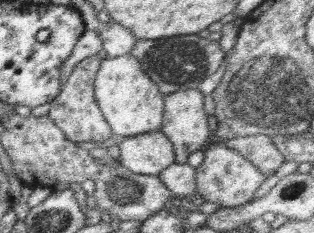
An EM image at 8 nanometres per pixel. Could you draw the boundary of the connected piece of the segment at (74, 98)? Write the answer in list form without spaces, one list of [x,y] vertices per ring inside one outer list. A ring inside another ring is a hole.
[[[91,55],[75,65],[67,83],[63,87],[59,96],[53,100],[48,117],[65,133],[69,141],[95,141],[100,143],[112,137],[111,127],[105,122],[105,117],[101,114],[98,103],[95,100],[95,77],[101,67],[101,57]]]

